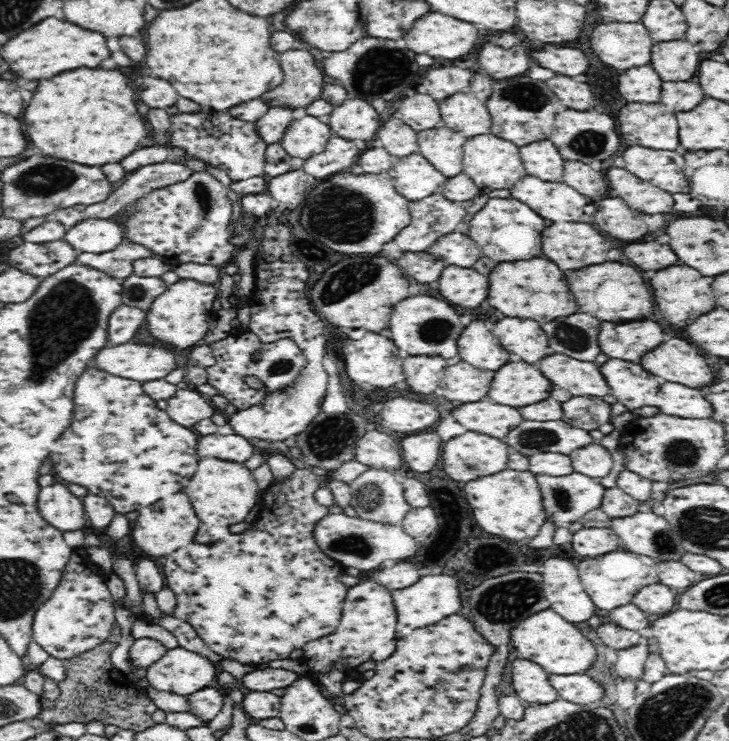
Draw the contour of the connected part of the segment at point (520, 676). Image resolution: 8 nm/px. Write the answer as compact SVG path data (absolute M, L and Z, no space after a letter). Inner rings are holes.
M512 657L511 683L520 700L536 705L558 700L558 693L548 678L549 675L538 663Z

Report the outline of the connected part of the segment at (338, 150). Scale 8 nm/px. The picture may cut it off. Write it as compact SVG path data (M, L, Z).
M330 138L326 150L307 158L302 169L314 178L328 178L357 164L361 154L354 142L348 142L344 138Z

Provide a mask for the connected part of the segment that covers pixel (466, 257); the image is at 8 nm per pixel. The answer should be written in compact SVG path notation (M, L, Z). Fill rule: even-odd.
M455 231L438 238L434 246L430 246L428 252L440 258L444 264L454 264L462 268L470 268L478 260L478 254L480 254L472 238Z

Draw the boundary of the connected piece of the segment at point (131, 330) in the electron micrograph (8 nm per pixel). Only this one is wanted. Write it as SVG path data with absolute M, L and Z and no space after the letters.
M120 304L108 321L107 338L110 342L107 345L128 342L136 334L136 330L144 324L144 318L146 313L142 309Z

